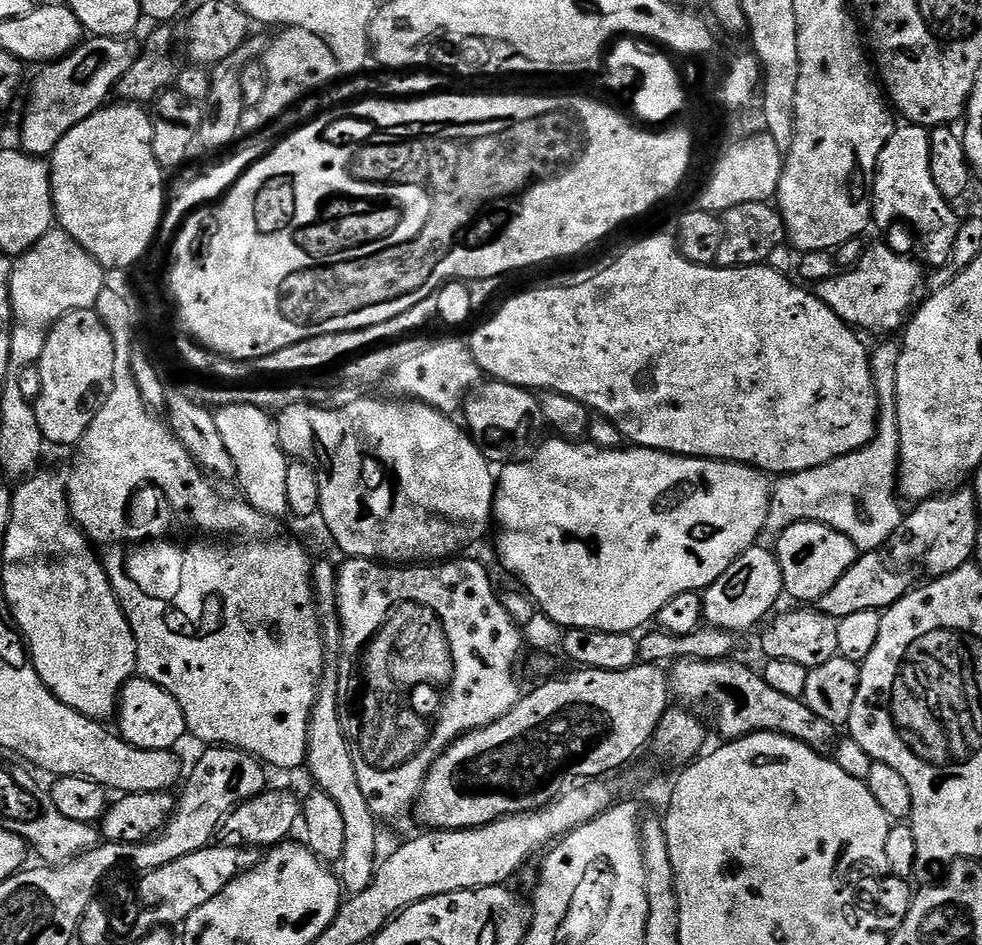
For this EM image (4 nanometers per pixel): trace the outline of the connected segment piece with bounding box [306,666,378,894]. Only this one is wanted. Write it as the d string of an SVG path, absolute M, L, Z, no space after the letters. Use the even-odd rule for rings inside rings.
M325 667L320 677L320 689L316 691L314 710L310 716L308 727L308 758L306 772L312 775L315 787L334 798L338 810L342 810L342 823L346 826L346 846L342 858L338 862L338 879L343 891L355 894L371 886L376 877L378 856L376 860L376 824L378 818L370 810L366 802L366 794L362 794L362 786L358 786L358 774L354 770L352 757L353 745L348 743L344 733L344 723L340 721L340 703L338 702L338 678L340 668Z

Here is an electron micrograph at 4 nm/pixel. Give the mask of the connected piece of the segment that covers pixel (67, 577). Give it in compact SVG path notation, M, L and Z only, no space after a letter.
M37 470L15 485L12 493L12 517L6 530L6 542L2 545L2 552L4 552L4 588L2 588L2 594L8 599L8 611L12 613L12 619L28 649L32 664L42 678L42 682L63 704L78 710L84 716L89 716L92 720L104 722L107 721L107 716L115 717L120 703L120 691L124 689L124 685L129 680L137 675L136 643L134 642L134 634L130 630L130 622L114 594L112 584L108 580L108 575L104 565L100 562L99 555L89 544L87 536L81 532L76 521L72 519L72 511L68 508L66 480L61 473L59 476L56 472Z

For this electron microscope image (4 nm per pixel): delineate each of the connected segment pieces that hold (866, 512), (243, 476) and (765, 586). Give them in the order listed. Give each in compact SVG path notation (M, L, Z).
M896 338L885 339L888 340L885 344L878 345L876 349L873 347L870 352L870 370L876 395L880 398L876 436L866 446L834 458L834 462L781 475L772 485L767 526L769 533L785 532L798 522L818 522L838 530L838 534L846 534L846 538L854 542L857 553L863 554L880 552L904 521L906 512L900 509L902 500L894 483L900 455L896 391L901 341L892 339Z
M231 404L225 408L215 409L218 430L222 433L222 442L234 458L236 480L248 503L268 516L284 518L289 515L286 502L286 470L290 463L280 445L280 431L275 419L267 411L254 406Z
M757 546L746 550L730 565L726 574L710 587L703 589L704 618L711 627L724 628L739 634L743 628L752 628L759 620L769 619L772 607L785 595L780 563L771 547Z

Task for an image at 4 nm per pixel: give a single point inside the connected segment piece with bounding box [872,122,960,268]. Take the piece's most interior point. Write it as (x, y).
(904, 190)

